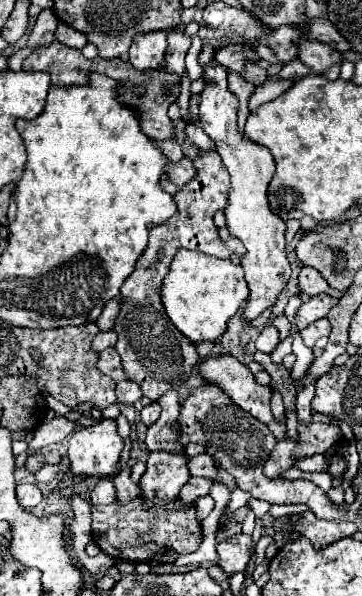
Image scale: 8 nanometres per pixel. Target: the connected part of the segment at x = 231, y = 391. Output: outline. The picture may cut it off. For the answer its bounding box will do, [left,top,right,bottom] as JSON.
[199,358,273,424]

